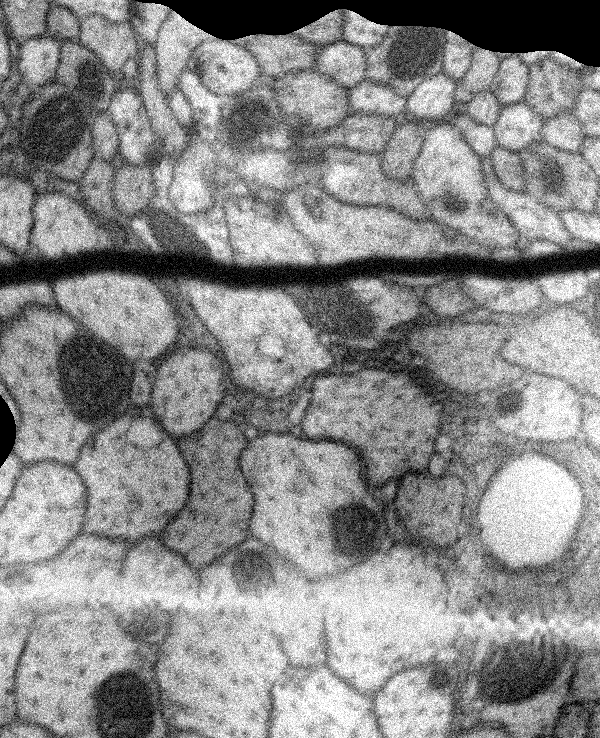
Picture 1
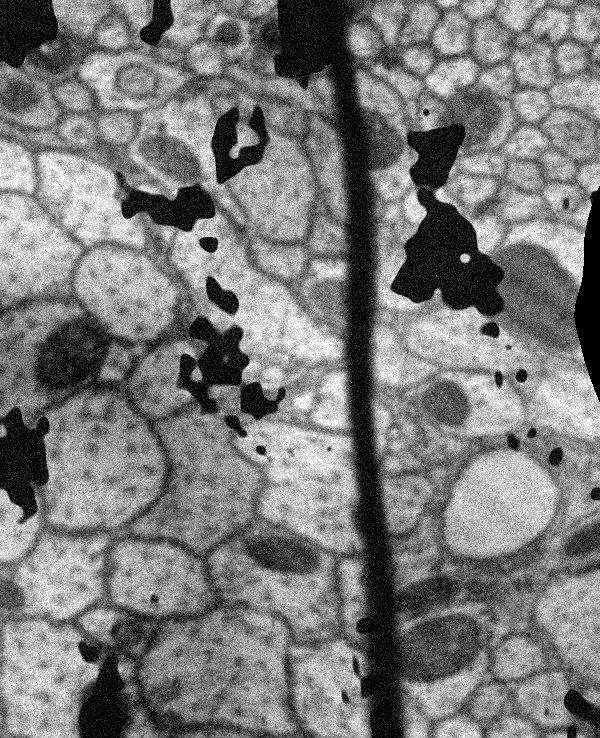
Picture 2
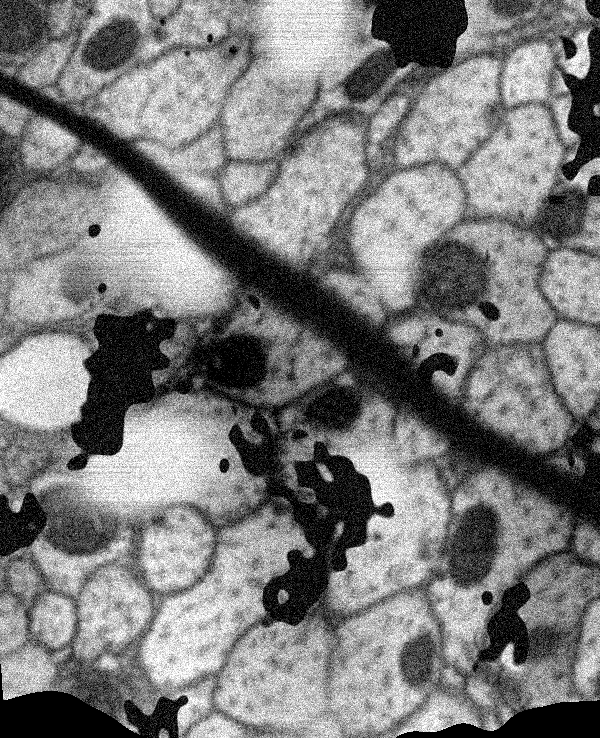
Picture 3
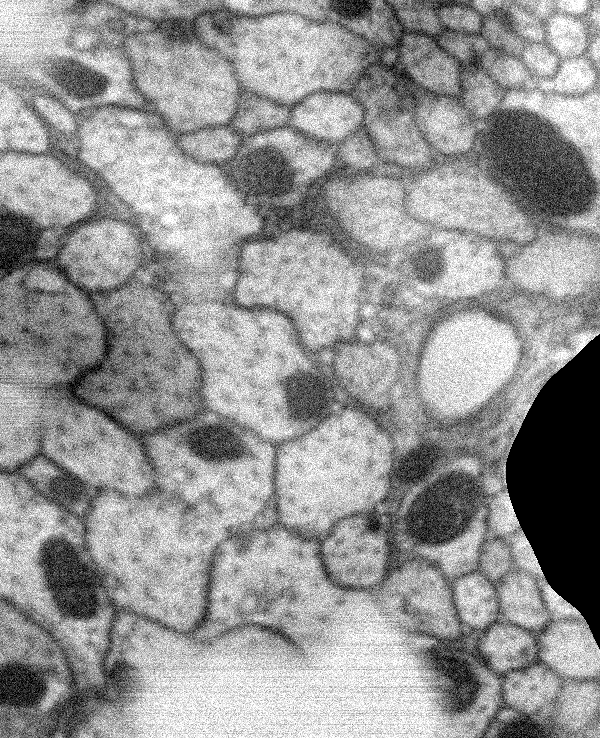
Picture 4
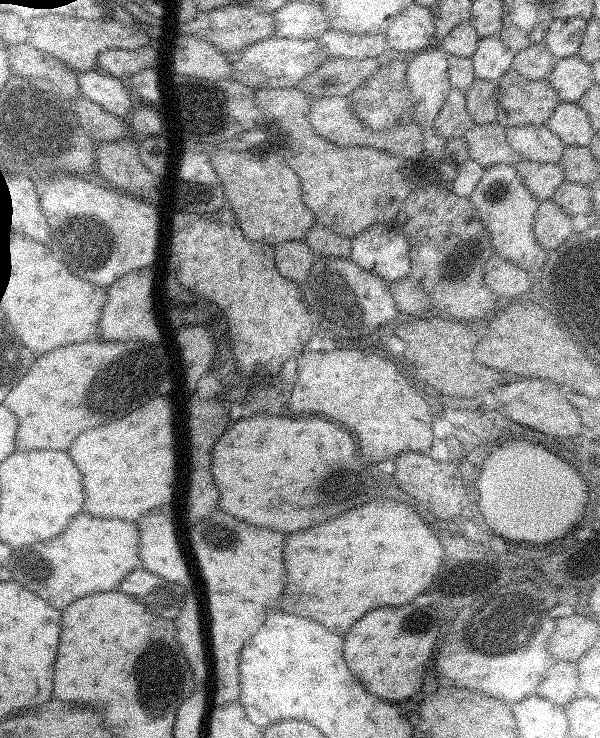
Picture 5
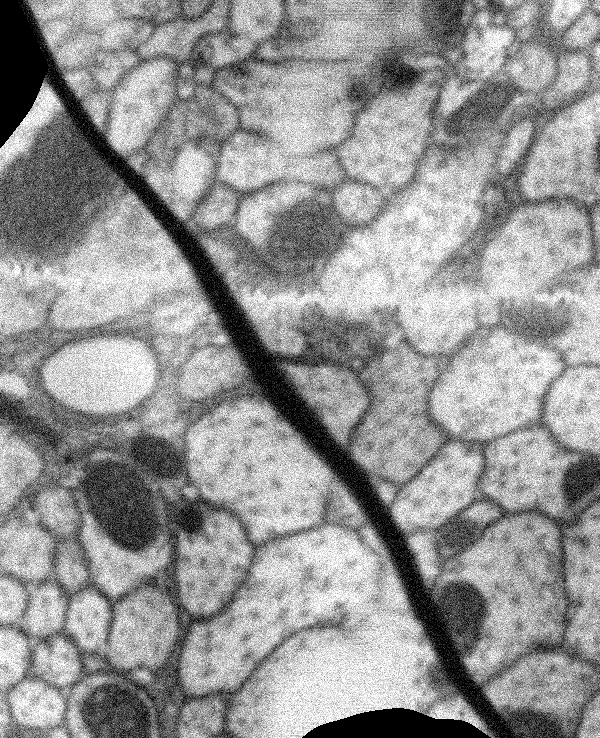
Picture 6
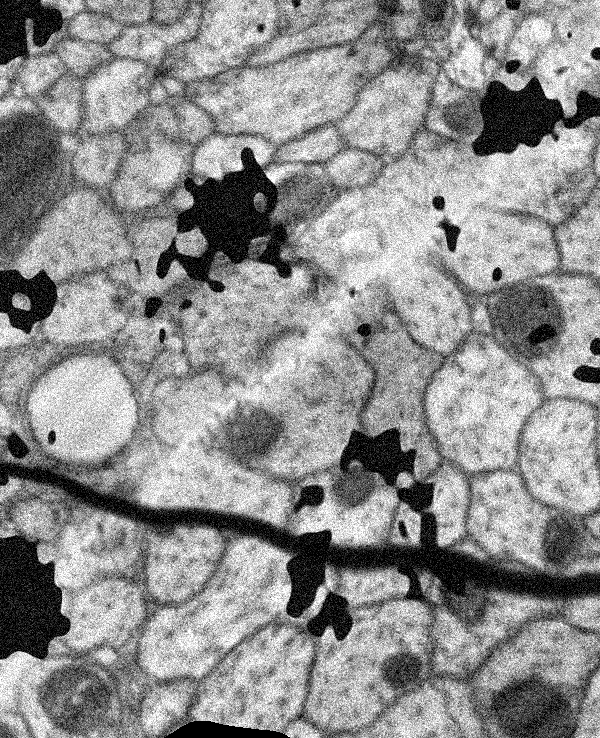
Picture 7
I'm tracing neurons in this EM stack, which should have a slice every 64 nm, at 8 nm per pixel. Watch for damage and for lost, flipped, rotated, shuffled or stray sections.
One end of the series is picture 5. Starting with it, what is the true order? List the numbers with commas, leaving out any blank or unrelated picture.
5, 6, 7, 1, 4, 3, 2

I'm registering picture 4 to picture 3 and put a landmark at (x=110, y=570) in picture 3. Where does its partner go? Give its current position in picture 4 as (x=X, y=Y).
(x=418, y=560)

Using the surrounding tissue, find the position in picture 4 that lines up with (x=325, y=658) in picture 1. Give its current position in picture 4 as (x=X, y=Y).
(x=273, y=515)

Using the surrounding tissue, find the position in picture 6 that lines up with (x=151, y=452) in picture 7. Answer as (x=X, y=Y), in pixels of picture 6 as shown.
(x=172, y=407)

